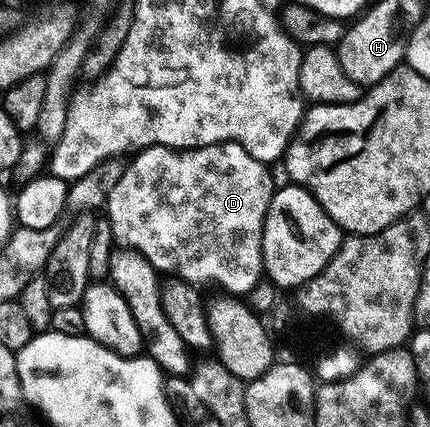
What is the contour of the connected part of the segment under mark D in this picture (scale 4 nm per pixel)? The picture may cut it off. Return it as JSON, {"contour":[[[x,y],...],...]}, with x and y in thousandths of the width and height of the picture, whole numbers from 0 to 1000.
{"contour":[[[528,328],[514,337],[491,337],[467,347],[433,347],[412,351],[407,347],[340,347],[305,368],[286,396],[281,417],[272,433],[251,450],[251,475],[247,480],[247,513],[260,532],[263,564],[281,583],[305,585],[335,600],[349,623],[363,628],[365,639],[384,642],[393,637],[393,649],[416,651],[433,665],[467,670],[465,665],[505,665],[512,674],[523,674],[523,686],[542,696],[558,698],[586,681],[605,663],[616,644],[614,607],[609,604],[609,539],[619,520],[619,492],[628,482],[628,464],[637,447],[633,412],[626,386],[609,382],[600,370],[584,365],[558,337],[547,337]]]}

